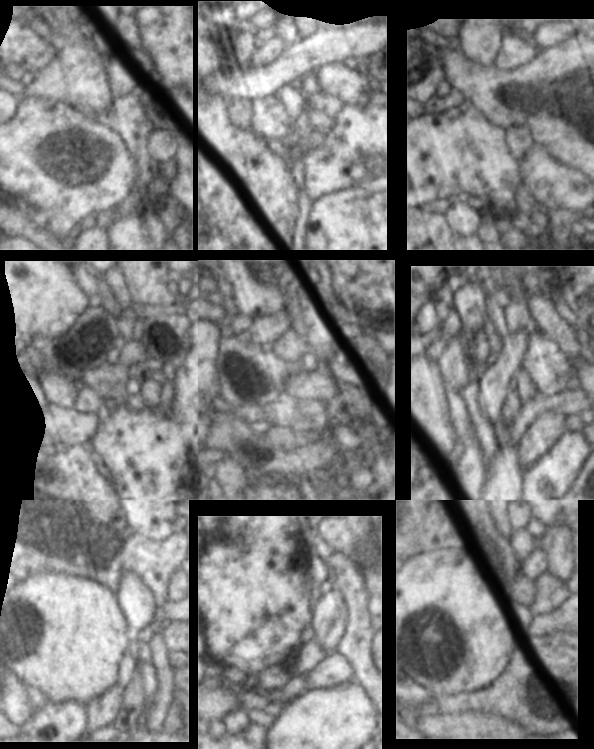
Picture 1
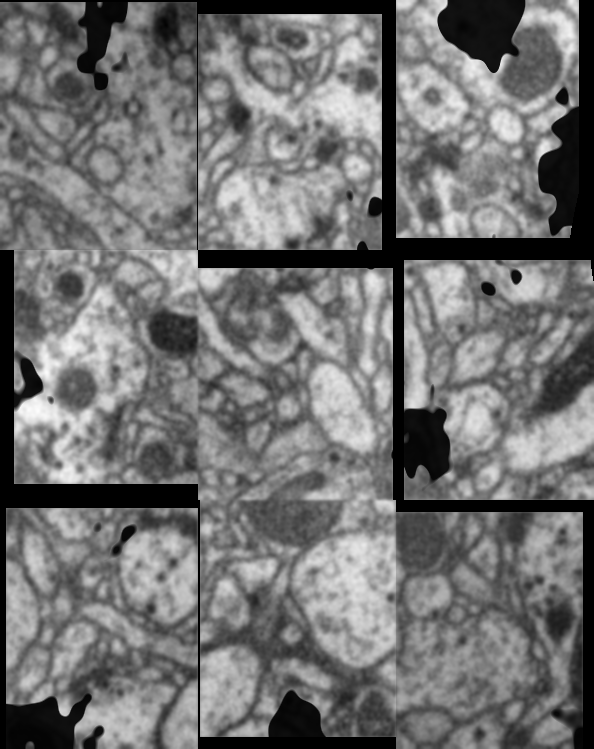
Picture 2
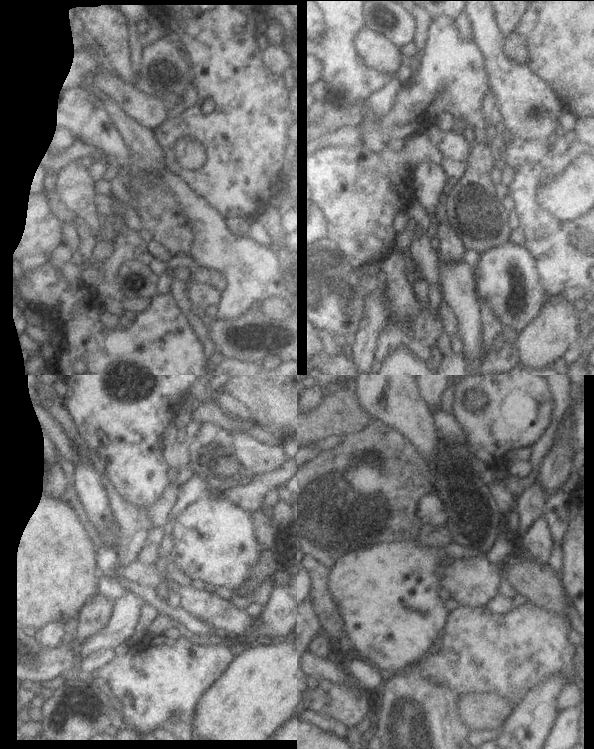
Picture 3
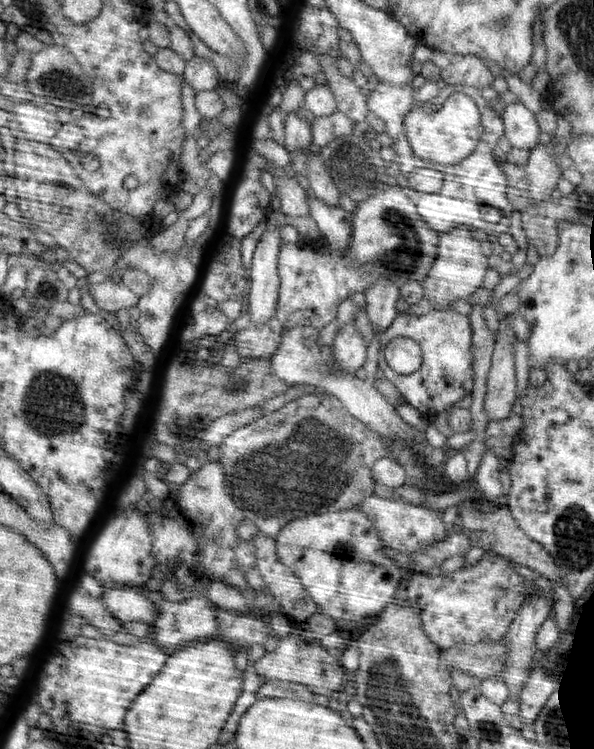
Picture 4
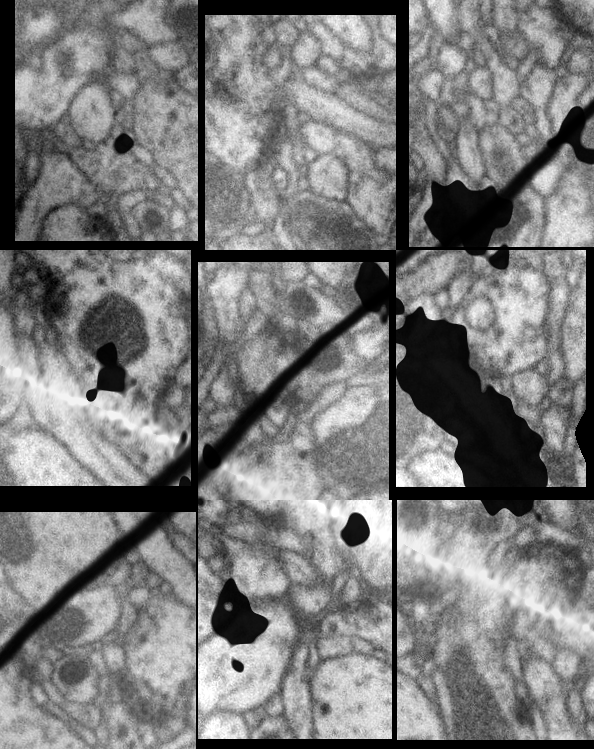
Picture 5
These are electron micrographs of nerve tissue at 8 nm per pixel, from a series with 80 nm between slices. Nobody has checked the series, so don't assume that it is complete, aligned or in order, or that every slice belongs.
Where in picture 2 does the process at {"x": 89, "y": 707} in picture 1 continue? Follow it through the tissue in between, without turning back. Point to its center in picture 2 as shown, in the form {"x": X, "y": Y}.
{"x": 35, "y": 662}

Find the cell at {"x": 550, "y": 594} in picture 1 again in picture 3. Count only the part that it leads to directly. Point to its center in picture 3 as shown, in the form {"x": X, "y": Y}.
{"x": 537, "y": 539}

